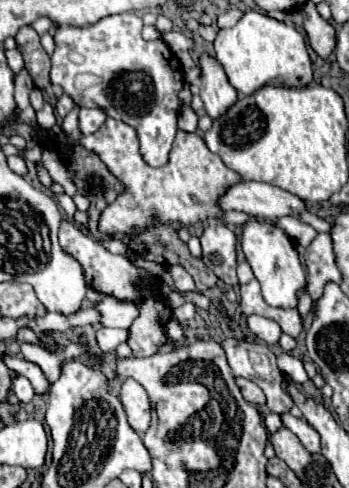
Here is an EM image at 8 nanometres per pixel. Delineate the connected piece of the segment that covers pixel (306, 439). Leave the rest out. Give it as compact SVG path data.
M284 413L280 417L284 427L288 427L310 453L320 453L320 435L304 419L296 419L290 413Z

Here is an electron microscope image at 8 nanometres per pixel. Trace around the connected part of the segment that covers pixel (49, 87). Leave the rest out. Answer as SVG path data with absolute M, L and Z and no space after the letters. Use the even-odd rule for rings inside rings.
M22 27L16 35L16 43L18 49L24 57L24 65L34 81L34 85L38 89L42 89L42 93L46 95L48 103L54 103L60 95L62 95L62 87L50 83L48 71L50 71L50 57L46 55L46 51L40 45L40 37L32 27Z

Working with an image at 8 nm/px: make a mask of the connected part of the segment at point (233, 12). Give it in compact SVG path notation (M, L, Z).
M230 7L226 13L222 13L222 15L218 17L218 27L220 27L220 29L222 29L222 27L234 27L240 17L242 17L242 11L236 9L236 7Z

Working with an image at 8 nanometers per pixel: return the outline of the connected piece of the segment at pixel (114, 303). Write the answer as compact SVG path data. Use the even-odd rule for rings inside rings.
M104 297L104 299L96 301L94 309L98 311L100 325L104 325L104 327L122 327L122 329L128 329L132 325L134 317L138 315L136 305L120 303L114 297Z

